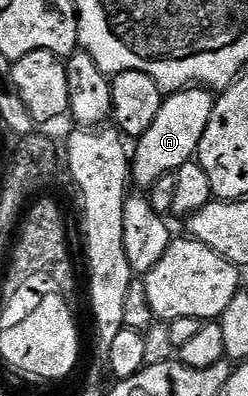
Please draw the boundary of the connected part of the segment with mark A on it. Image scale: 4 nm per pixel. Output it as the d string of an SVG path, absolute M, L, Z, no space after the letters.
M204 87L179 89L170 92L162 100L159 115L155 115L155 123L147 127L143 136L136 138L137 150L131 153L132 184L150 187L160 177L176 173L183 163L196 158L203 131L207 131L207 123L211 119L214 100L214 94Z

